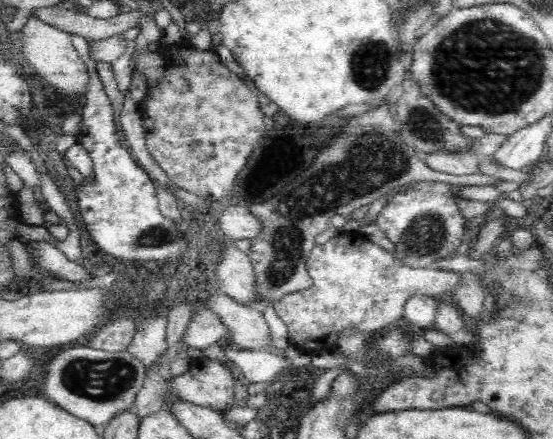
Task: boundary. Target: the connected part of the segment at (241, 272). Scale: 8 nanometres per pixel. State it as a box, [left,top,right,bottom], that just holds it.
[216,236,257,306]

